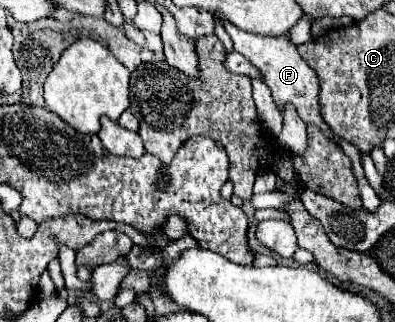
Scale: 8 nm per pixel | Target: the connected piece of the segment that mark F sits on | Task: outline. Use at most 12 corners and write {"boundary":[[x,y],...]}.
{"boundary":[[223,20],[235,50],[261,70],[277,106],[295,104],[335,140],[317,106],[317,76],[285,36]]}

